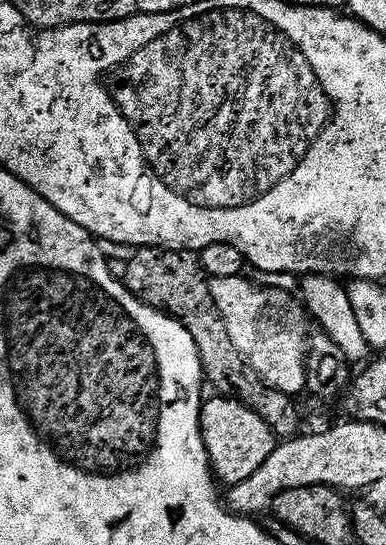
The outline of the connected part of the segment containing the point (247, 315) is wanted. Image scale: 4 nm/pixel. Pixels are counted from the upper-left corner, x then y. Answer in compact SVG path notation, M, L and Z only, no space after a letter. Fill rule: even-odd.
M244 276L209 280L212 299L227 323L227 335L257 376L271 389L298 395L307 389L307 354L311 336L308 309L285 289L264 289L252 285Z

